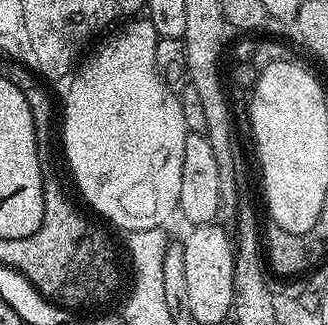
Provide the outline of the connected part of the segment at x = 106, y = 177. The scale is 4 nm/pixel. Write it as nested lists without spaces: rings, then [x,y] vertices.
[[[145,17],[131,18],[126,25],[86,64],[83,62],[77,68],[78,76],[76,71],[69,80],[66,108],[62,111],[60,147],[66,150],[74,183],[79,193],[90,202],[91,209],[99,211],[108,222],[129,233],[162,227],[165,219],[178,211],[180,177],[184,173],[184,141],[188,132],[181,98],[158,76],[156,45],[159,38],[156,29]]]

